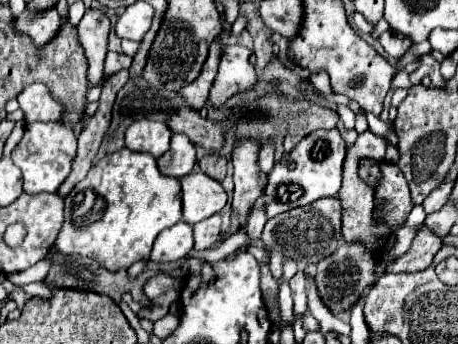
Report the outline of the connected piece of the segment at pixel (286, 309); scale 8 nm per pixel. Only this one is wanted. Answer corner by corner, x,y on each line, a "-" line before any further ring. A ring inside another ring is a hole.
279,282
279,304
281,304
281,318
293,322
293,298
291,298
291,290
287,282

